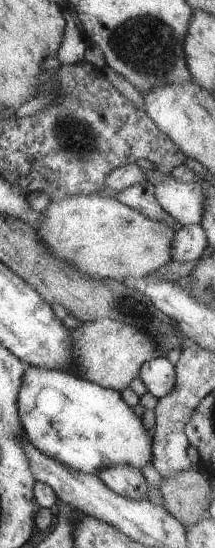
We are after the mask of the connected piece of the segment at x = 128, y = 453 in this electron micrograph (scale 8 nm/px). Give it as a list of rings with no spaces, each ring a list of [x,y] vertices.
[[[28,366],[23,374],[22,388],[17,394],[18,414],[25,438],[41,453],[73,471],[97,475],[102,469],[128,465],[144,468],[153,459],[153,438],[141,416],[137,416],[121,393],[101,387],[66,371]]]

